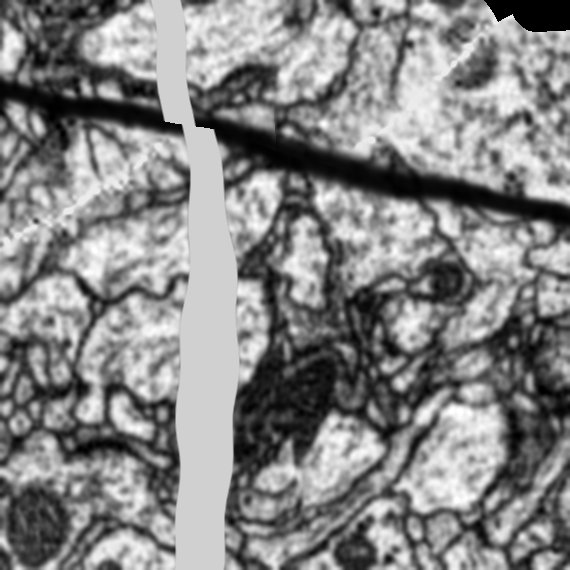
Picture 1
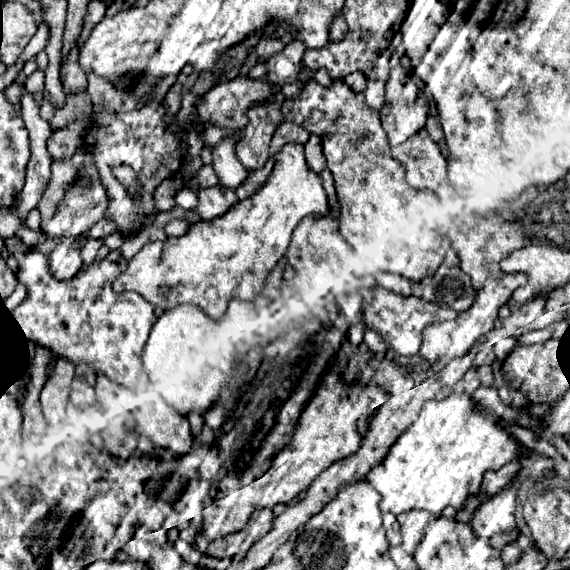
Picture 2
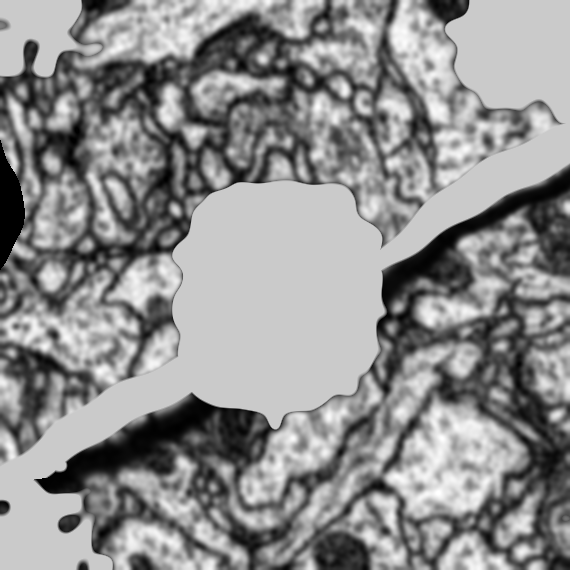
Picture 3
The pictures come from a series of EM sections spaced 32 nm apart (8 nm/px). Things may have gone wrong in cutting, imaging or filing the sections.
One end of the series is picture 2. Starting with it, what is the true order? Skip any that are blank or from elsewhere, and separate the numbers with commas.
2, 3, 1

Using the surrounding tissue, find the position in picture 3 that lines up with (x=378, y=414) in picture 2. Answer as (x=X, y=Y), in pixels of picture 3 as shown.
(x=400, y=363)

